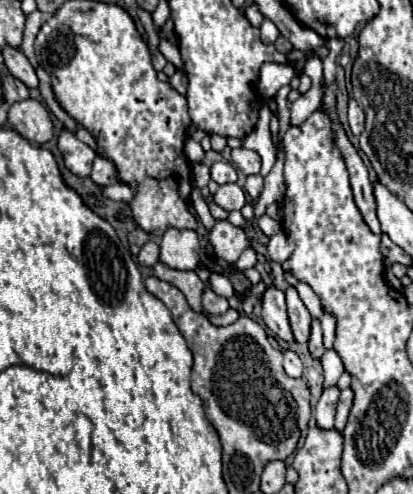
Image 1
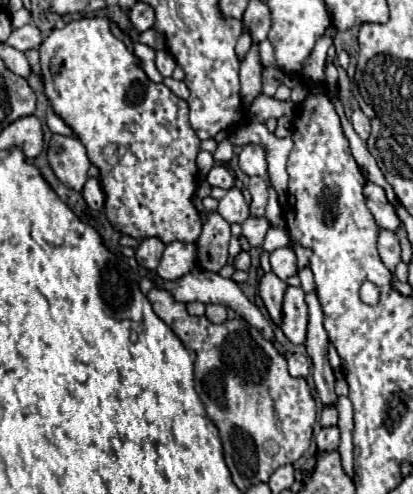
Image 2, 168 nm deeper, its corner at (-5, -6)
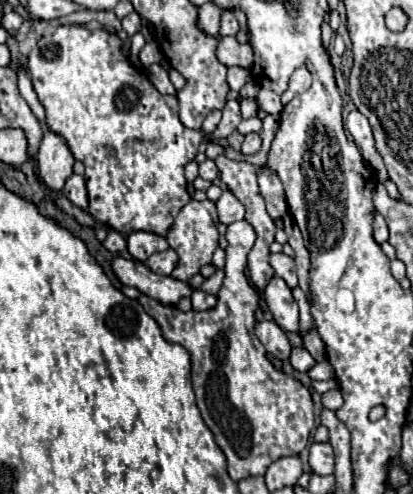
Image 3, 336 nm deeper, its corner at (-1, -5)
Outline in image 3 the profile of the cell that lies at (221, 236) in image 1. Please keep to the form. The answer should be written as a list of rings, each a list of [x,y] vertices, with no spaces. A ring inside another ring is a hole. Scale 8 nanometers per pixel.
[[[191,199],[177,215],[171,231],[167,233],[167,243],[177,251],[179,255],[179,267],[171,273],[175,279],[191,279],[201,271],[201,267],[209,265],[213,259],[215,249],[219,247],[219,231],[217,231],[217,209],[213,201],[195,201]]]

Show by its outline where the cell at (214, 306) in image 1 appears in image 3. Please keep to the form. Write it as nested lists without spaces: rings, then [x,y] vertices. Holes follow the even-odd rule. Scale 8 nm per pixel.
[[[201,289],[193,291],[191,301],[193,301],[193,309],[195,311],[209,311],[209,309],[213,309],[217,305],[217,297],[215,295],[209,295],[209,293],[201,291]]]

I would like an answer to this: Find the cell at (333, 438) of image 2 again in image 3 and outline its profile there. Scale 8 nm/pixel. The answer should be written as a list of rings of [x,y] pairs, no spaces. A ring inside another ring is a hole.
[[[313,443],[309,449],[309,465],[317,475],[333,475],[335,455],[331,451],[331,443]]]

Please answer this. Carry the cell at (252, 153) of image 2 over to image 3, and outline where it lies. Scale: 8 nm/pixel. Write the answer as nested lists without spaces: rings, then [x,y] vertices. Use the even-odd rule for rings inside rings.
[[[247,135],[245,141],[243,141],[243,147],[241,147],[241,153],[243,155],[253,155],[261,149],[261,137],[259,135]]]

